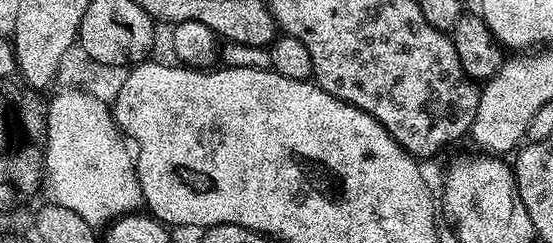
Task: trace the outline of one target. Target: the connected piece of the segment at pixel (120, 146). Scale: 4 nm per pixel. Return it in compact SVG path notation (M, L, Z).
M79 86L59 93L54 100L50 99L48 107L48 173L56 204L75 210L79 218L94 226L136 213L143 201L135 156L113 121L110 105L102 97L93 96Z

